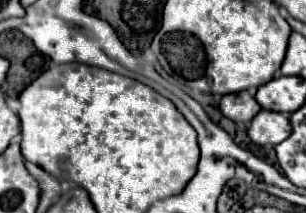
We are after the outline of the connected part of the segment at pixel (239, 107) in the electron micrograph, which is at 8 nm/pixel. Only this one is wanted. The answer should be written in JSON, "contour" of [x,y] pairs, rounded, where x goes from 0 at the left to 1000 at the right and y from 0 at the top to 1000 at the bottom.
{"contour":[[[788,427],[788,437],[748,437],[729,446],[722,484],[716,484],[722,531],[755,559],[755,568],[820,568],[833,549],[840,521],[853,521],[846,484],[833,474],[833,455],[814,427]]]}

